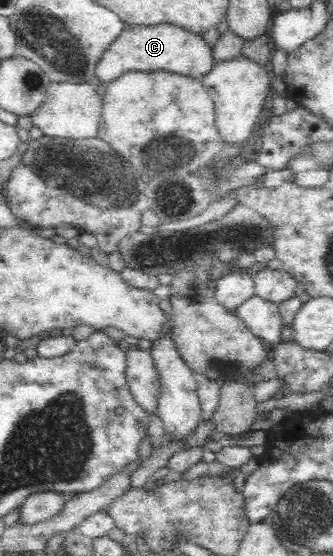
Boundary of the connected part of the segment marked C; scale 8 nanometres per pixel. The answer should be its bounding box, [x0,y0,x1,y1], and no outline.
[96,23,215,83]

